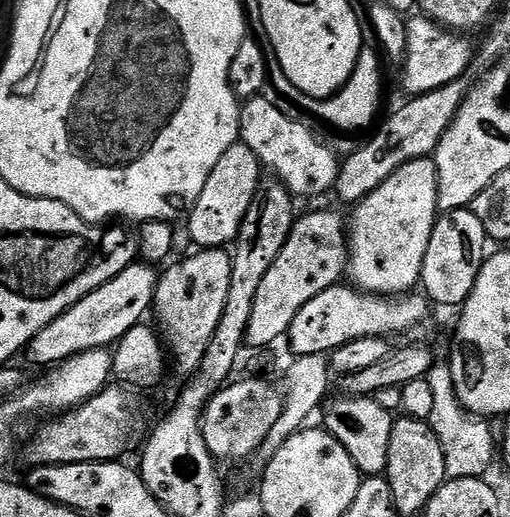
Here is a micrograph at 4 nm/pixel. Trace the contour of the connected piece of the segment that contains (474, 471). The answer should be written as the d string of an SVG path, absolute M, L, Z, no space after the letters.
M436 362L428 373L426 380L432 391L431 415L427 424L436 435L445 459L446 478L481 477L494 462L493 437L486 420L468 414L458 402L451 381L450 367L446 362Z

